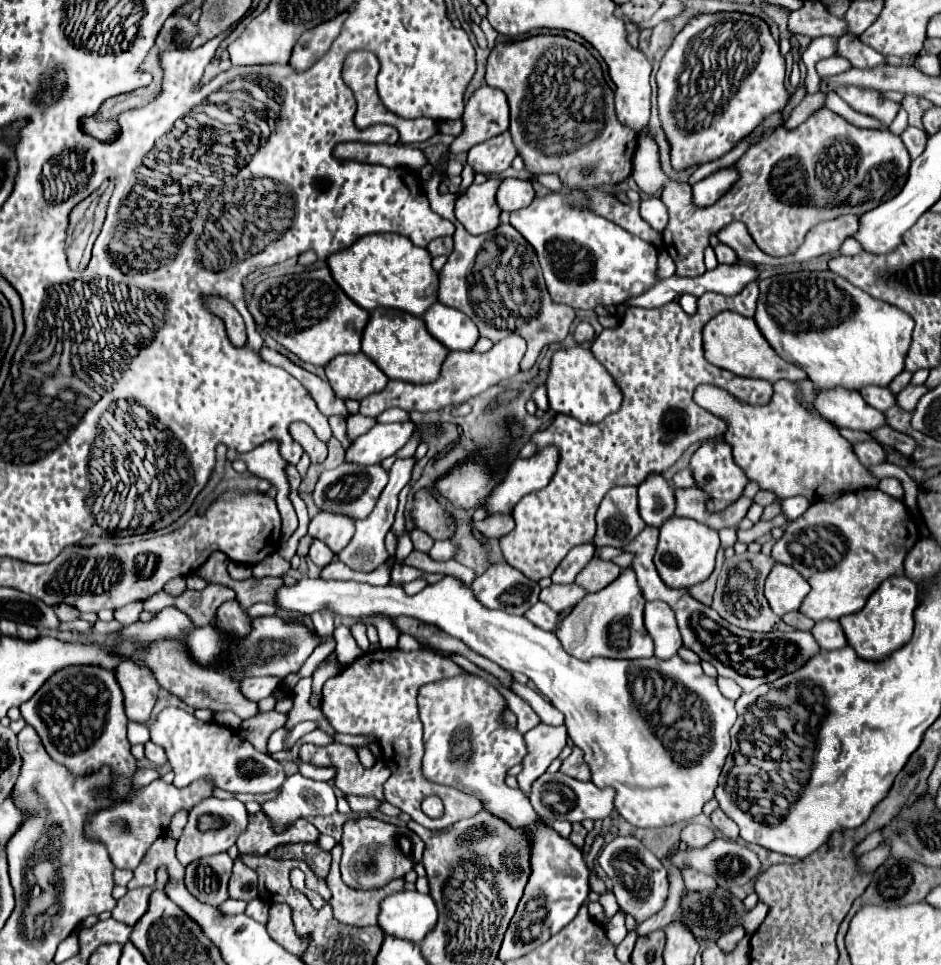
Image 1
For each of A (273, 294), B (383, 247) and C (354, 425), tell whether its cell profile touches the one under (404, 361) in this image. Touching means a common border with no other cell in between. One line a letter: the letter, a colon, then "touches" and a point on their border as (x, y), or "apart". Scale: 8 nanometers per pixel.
A: touches (363, 331)
B: touches (396, 309)
C: apart

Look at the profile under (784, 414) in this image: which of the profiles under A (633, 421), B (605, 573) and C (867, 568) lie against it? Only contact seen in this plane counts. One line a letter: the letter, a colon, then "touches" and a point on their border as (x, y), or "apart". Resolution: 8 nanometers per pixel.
A: touches (732, 396)
B: apart
C: touches (861, 488)

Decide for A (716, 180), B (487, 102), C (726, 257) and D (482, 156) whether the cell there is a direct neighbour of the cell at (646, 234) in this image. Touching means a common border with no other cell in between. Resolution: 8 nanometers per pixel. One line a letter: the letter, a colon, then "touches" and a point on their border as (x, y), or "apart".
A: apart
B: touches (506, 100)
C: apart
D: touches (513, 141)

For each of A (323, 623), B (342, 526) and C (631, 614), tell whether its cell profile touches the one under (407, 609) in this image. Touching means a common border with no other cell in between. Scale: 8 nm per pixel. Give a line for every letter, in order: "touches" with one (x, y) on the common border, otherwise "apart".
A: touches (325, 608)
B: apart
C: touches (597, 656)

